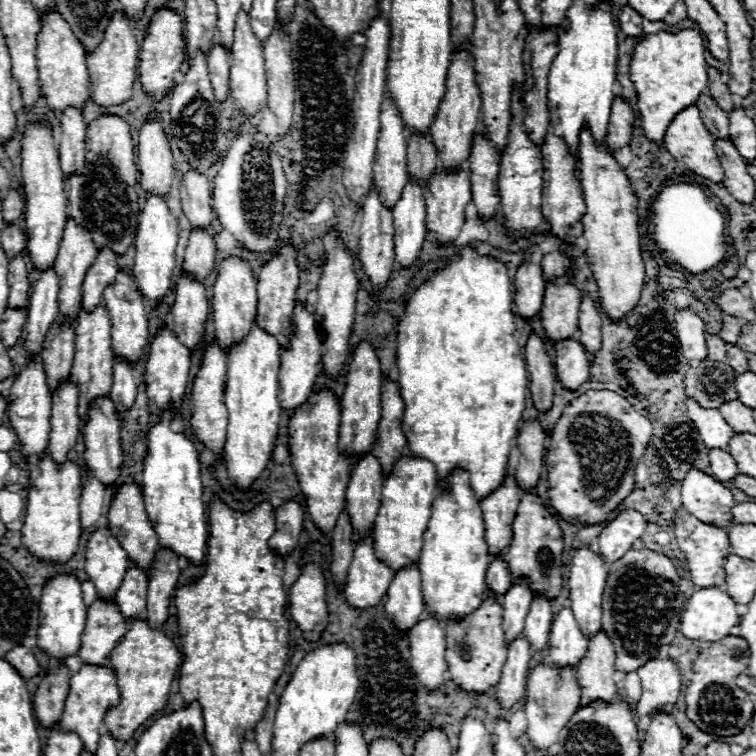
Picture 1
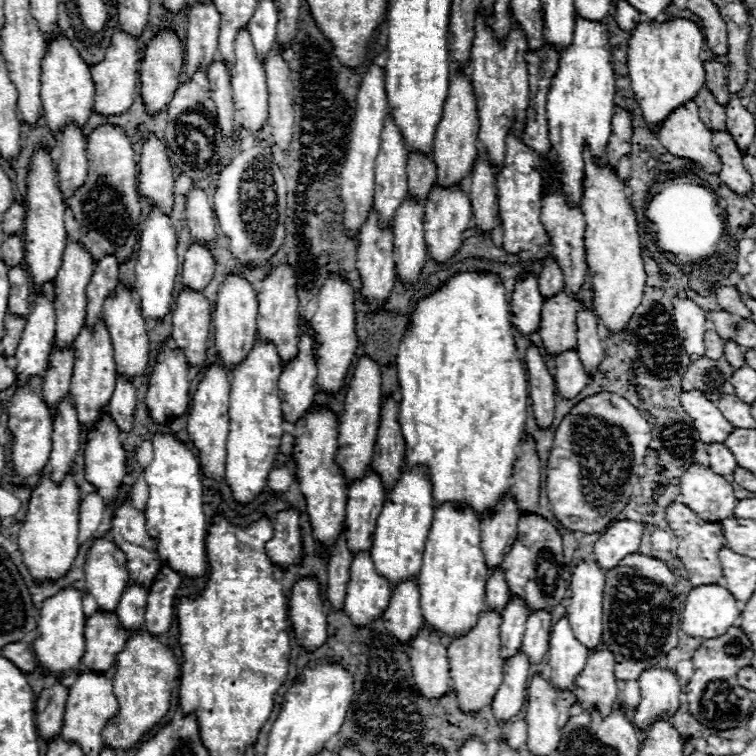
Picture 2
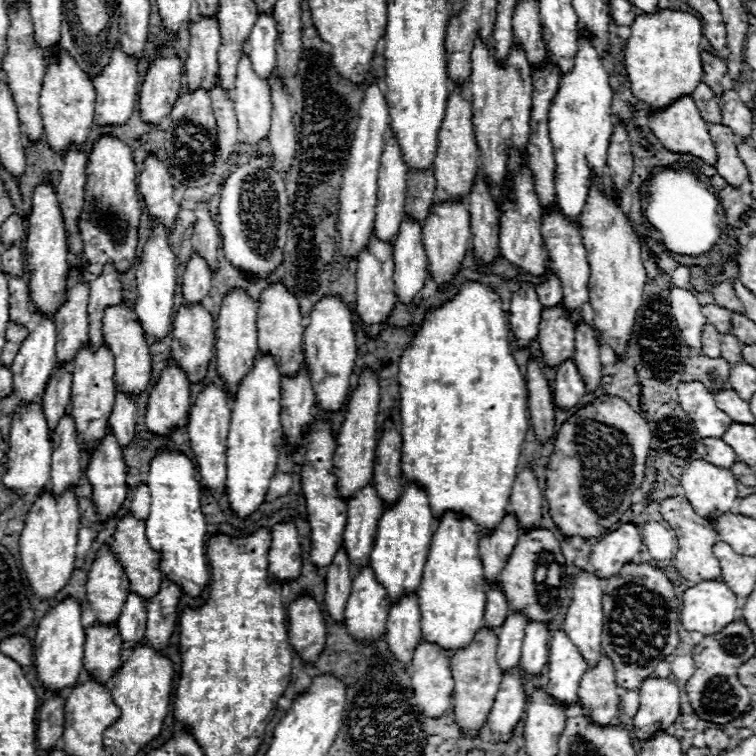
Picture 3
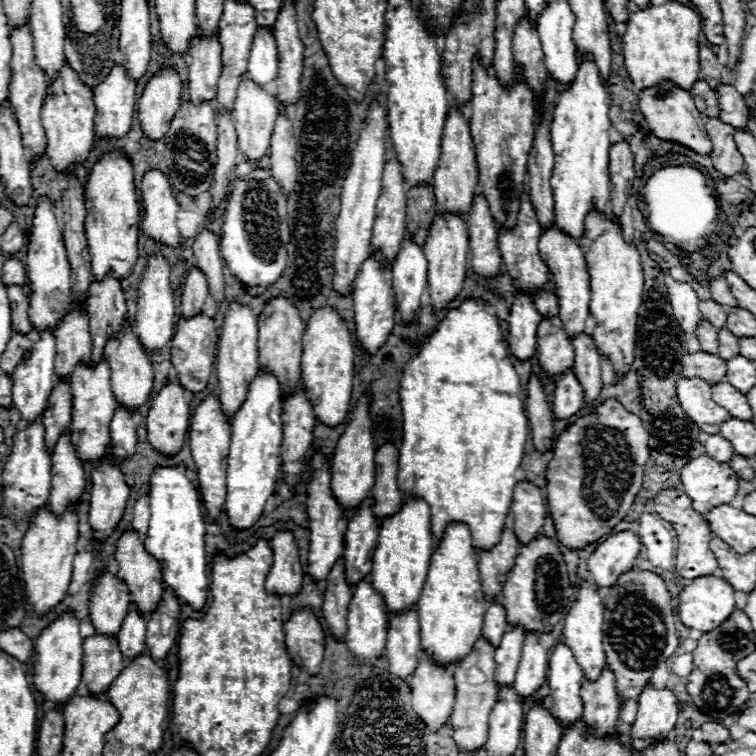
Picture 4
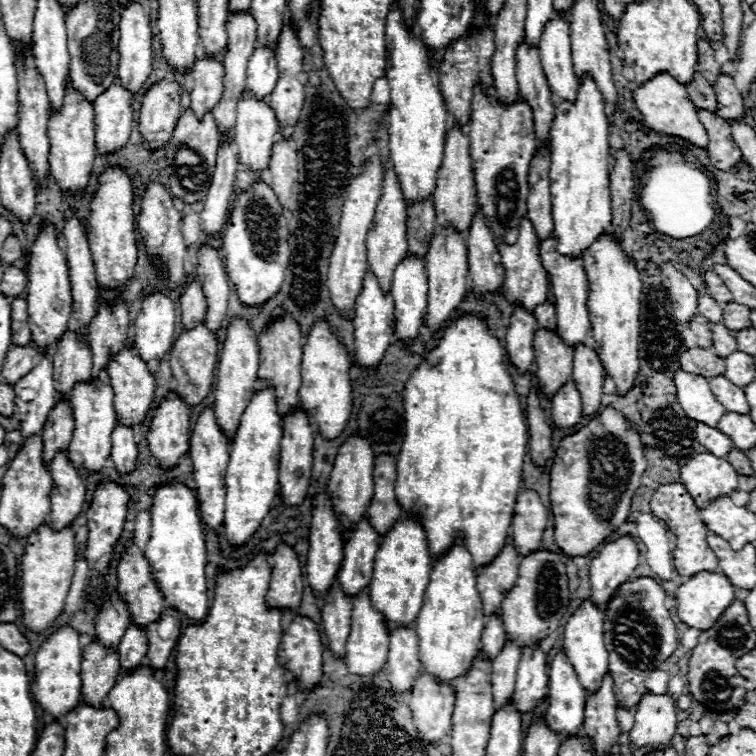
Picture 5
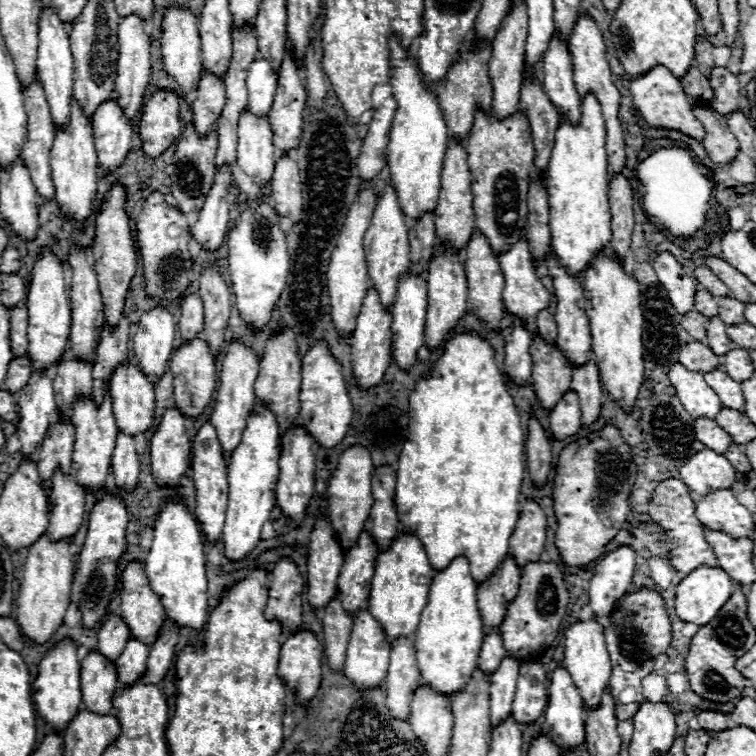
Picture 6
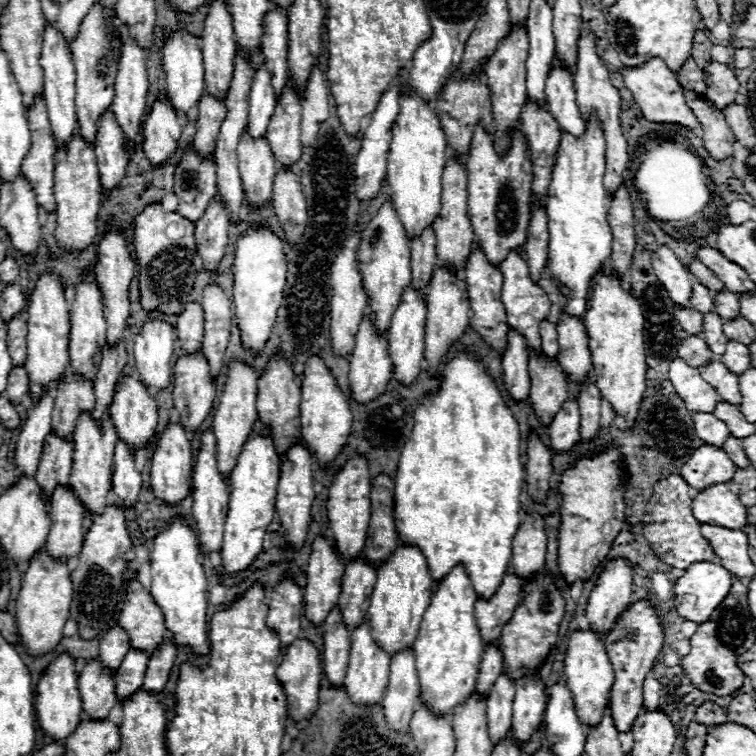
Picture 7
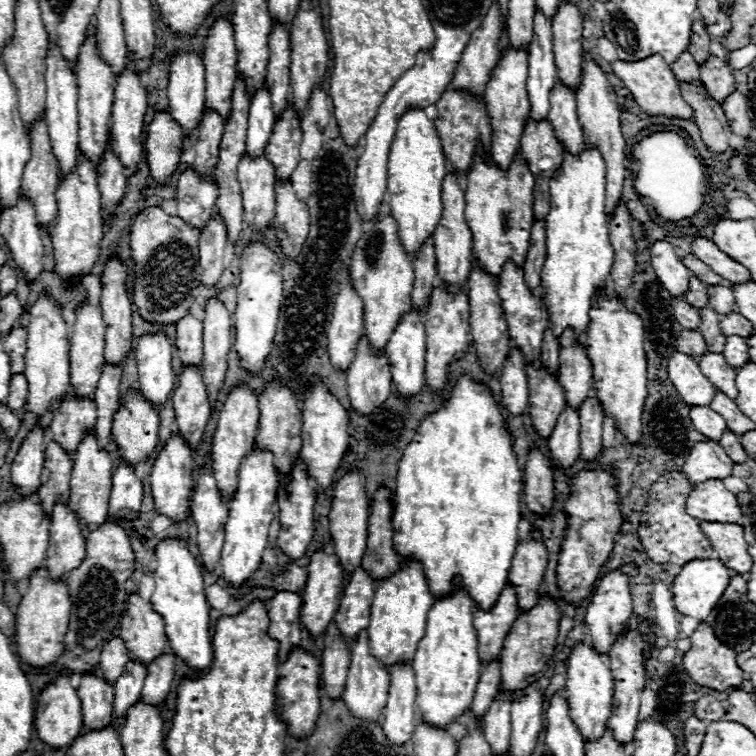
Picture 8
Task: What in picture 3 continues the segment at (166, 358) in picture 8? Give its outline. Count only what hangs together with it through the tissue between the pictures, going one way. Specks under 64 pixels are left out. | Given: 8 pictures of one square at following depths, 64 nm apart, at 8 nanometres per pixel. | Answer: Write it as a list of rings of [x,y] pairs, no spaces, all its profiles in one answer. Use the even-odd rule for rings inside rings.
[[[158,226],[152,232],[152,238],[148,240],[148,244],[144,246],[144,252],[140,256],[140,264],[138,264],[138,272],[136,272],[136,290],[138,290],[138,298],[136,298],[136,306],[134,312],[142,324],[142,330],[148,338],[148,342],[154,340],[162,340],[172,326],[172,314],[174,314],[174,288],[176,288],[176,256],[170,250],[168,244],[168,234],[164,230],[164,226]]]

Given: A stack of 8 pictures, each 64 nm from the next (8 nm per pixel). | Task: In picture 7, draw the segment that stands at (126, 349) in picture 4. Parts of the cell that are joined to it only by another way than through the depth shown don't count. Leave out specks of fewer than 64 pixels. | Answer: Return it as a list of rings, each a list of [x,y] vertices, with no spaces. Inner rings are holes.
[[[122,378],[118,382],[110,418],[114,422],[118,440],[124,440],[132,452],[136,452],[140,446],[148,446],[154,440],[158,424],[156,402],[136,378]]]

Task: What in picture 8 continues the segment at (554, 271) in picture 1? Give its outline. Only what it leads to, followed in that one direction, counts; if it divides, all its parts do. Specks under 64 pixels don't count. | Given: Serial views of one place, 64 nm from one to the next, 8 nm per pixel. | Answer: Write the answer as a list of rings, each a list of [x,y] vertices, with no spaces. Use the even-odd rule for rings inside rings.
[[[550,330],[544,332],[544,342],[542,342],[542,364],[550,374],[558,374],[558,342]]]

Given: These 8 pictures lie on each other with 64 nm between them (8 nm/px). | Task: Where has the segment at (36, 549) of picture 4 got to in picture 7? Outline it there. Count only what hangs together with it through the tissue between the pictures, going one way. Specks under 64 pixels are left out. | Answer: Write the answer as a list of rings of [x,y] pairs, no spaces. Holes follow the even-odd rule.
[[[42,550],[40,554],[36,554],[28,570],[24,572],[24,584],[16,600],[18,636],[28,654],[38,658],[56,650],[56,646],[62,640],[62,630],[68,620],[70,604],[72,604],[72,582],[66,562],[58,564],[48,556],[46,550]]]

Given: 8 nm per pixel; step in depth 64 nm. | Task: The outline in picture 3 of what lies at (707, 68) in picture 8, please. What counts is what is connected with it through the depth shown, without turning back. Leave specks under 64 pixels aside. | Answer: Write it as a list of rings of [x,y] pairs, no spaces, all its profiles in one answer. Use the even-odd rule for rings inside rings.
[[[724,90],[718,98],[722,110],[722,124],[732,128],[740,138],[748,138],[752,132],[752,112],[744,106],[736,90]]]

